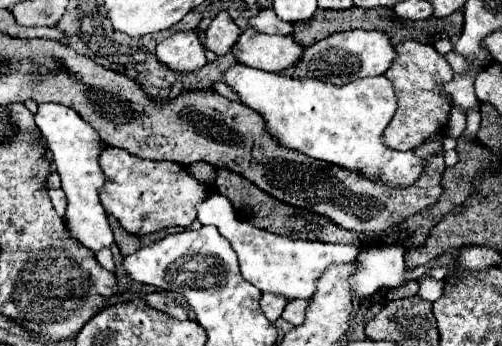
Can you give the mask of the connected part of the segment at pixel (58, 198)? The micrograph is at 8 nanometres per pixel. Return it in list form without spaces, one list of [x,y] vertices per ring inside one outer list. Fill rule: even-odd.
[[[48,190],[50,200],[54,204],[54,210],[58,212],[58,216],[64,216],[64,208],[66,208],[66,196],[62,190]]]

